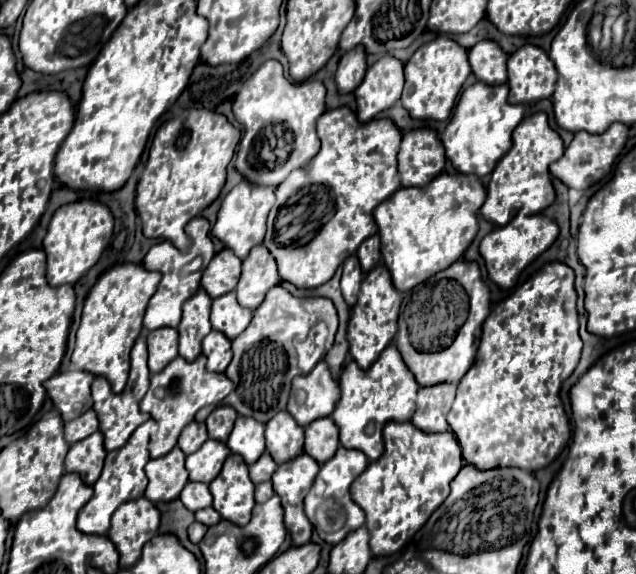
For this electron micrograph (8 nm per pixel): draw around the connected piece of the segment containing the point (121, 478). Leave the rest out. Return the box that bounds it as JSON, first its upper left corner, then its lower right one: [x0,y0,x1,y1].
[77,420,153,534]

